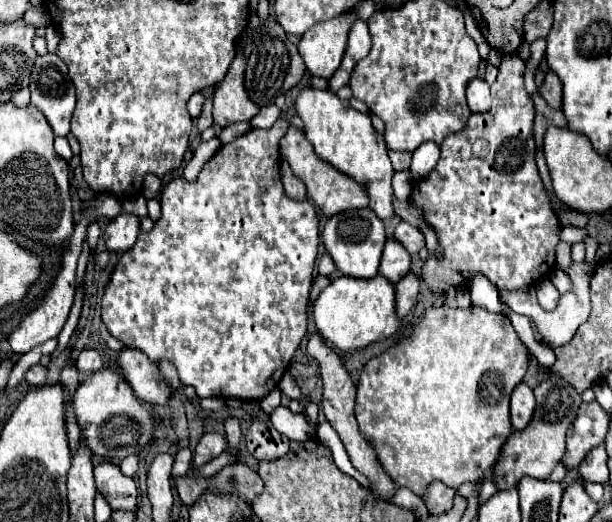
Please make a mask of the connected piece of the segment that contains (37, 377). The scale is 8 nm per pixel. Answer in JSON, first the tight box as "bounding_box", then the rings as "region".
{"bounding_box":[25,365,47,387],"region":[[[33,365],[33,367],[29,367],[29,371],[25,373],[25,381],[27,381],[29,385],[33,385],[33,387],[39,387],[39,385],[43,385],[45,375],[47,375],[47,369],[45,369],[43,365]]]}

